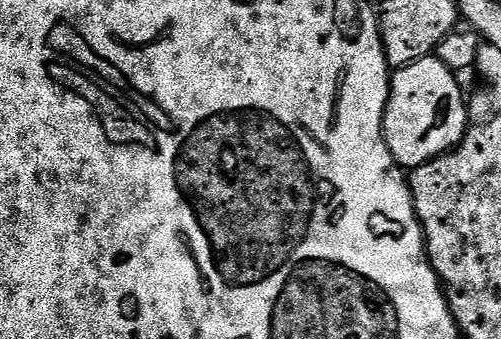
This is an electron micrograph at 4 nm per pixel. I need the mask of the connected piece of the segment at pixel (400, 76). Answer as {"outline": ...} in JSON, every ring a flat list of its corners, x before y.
{"outline":[[429,56,418,60,414,64,404,66,401,70,395,71,391,75,390,85,388,88,388,103,384,109,384,139,386,144,390,148,390,152,394,156,394,160,402,168,415,168,426,164,427,162,433,162,435,158,439,158,442,154,447,154,448,151,452,150,457,144,464,138,464,133,468,131,470,125,470,119,468,119,468,106,464,103,464,94,460,91,460,82,457,75,450,68,446,68,446,64,442,64,442,60,435,56]]}

